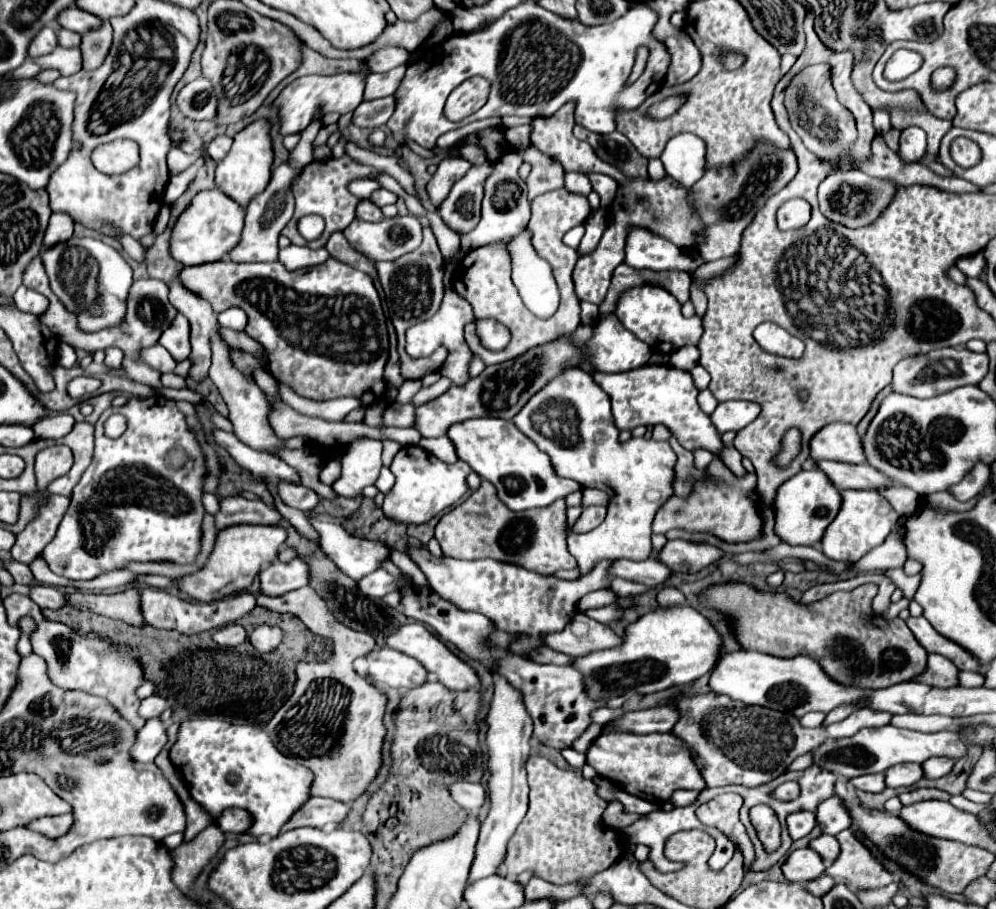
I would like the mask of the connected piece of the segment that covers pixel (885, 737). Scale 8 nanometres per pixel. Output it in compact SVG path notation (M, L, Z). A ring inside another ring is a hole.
M892 724L882 726L882 728L864 728L852 738L838 738L838 740L826 740L818 748L812 750L812 764L820 766L822 770L834 772L844 778L854 778L862 776L864 772L884 772L886 768L902 762L922 762L932 756L946 756L952 760L964 758L968 752L966 744L960 740L956 732L914 732L906 728L896 728ZM860 768L874 768L874 770L862 770Z

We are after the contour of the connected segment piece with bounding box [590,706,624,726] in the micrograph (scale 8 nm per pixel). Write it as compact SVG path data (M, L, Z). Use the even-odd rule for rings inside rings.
M596 708L592 714L590 714L590 720L594 722L594 724L598 724L598 726L602 726L602 724L606 724L608 720L614 720L616 716L620 716L620 714L624 714L624 710L622 708L618 708L618 710L610 710L610 708Z

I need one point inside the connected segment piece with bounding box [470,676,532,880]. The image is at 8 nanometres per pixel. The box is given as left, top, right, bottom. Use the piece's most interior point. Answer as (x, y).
(509, 735)

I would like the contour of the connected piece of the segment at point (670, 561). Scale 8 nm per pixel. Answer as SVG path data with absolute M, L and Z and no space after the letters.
M670 540L654 558L666 564L672 572L698 572L704 566L716 562L722 552L708 544L692 544L684 540Z

